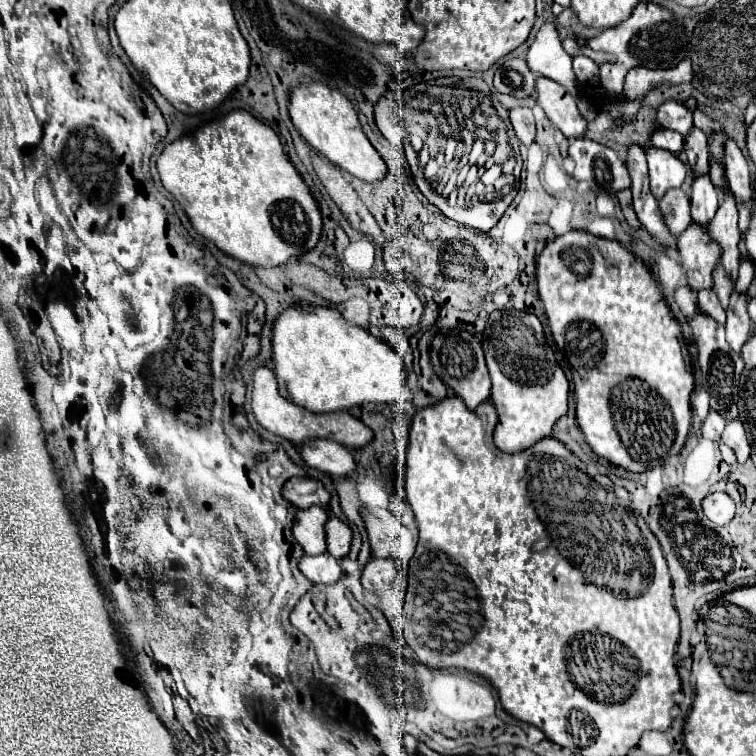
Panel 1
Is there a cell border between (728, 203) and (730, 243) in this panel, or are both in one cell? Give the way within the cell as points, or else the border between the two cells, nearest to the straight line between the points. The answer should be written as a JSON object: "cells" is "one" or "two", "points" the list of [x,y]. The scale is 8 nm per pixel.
{"cells":"one","points":[[723,234]]}

